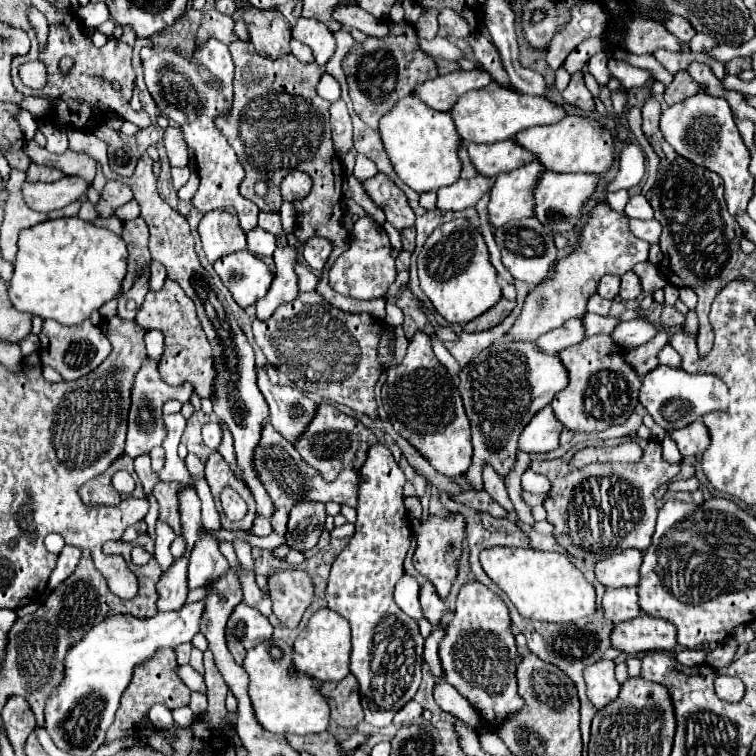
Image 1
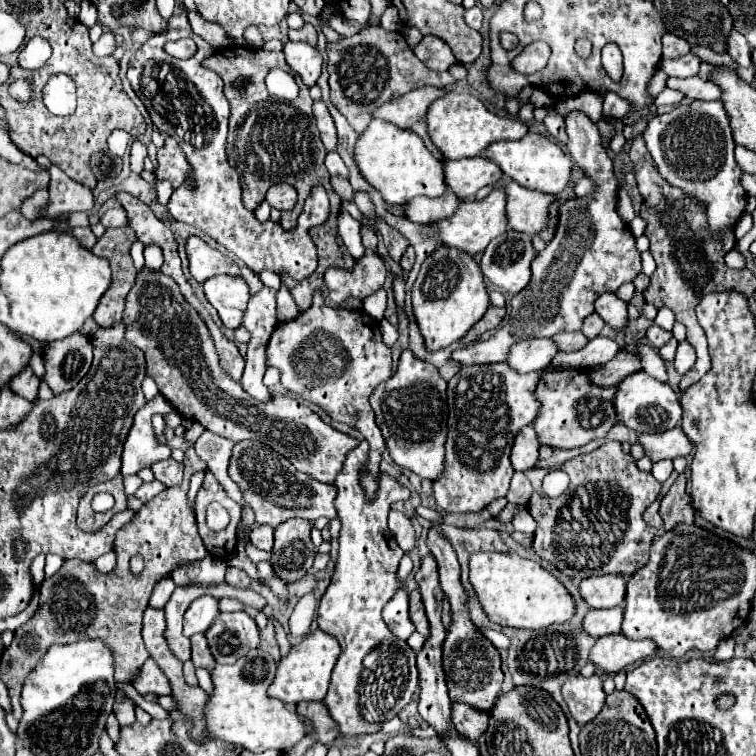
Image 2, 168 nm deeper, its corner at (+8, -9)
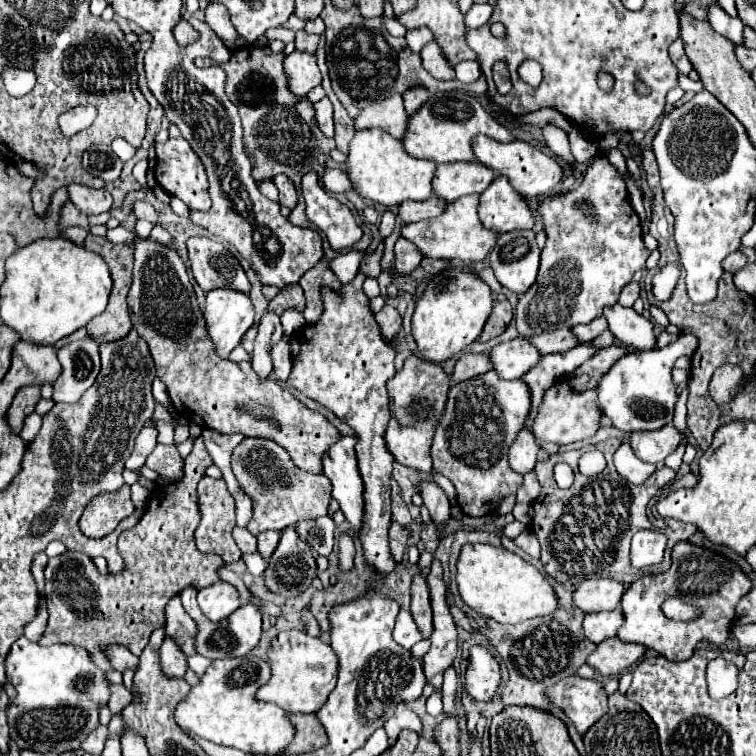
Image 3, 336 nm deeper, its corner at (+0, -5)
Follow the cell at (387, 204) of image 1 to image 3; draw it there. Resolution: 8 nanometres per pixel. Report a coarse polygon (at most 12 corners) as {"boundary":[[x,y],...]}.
{"boundary":[[404,237],[396,241],[394,271],[402,275],[418,267],[422,253]]}

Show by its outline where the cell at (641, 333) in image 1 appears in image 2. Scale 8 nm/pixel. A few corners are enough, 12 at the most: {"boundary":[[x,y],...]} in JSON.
{"boundary":[[594,337],[574,353],[558,353],[550,367],[594,367],[618,353],[618,343]]}

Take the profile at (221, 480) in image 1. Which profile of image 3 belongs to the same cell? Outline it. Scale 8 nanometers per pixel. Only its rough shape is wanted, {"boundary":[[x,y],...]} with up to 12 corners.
{"boundary":[[224,479],[198,483],[196,545],[226,563],[242,557]]}

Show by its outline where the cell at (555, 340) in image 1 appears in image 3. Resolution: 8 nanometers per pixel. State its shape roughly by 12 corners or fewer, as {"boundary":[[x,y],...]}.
{"boundary":[[524,337],[490,351],[502,379],[524,377],[540,351]]}

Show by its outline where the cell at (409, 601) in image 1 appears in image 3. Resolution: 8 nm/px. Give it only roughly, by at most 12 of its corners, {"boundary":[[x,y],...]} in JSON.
{"boundary":[[408,609],[396,617],[394,639],[408,649],[422,639]]}

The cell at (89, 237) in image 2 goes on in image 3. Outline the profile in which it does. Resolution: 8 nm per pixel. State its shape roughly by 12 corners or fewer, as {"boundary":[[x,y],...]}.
{"boundary":[[70,227],[62,235],[82,245],[88,231],[82,227]]}

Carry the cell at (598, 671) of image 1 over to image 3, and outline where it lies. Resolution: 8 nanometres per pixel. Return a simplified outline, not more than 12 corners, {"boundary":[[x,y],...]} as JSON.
{"boundary":[[578,675],[548,691],[586,733],[608,707],[604,685]]}

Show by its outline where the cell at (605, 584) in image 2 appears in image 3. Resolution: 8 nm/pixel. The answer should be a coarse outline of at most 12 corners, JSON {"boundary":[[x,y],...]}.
{"boundary":[[586,579],[574,603],[586,611],[618,609],[624,585]]}

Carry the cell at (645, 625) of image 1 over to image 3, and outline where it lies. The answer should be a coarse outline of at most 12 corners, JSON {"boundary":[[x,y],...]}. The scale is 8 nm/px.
{"boundary":[[618,637],[598,643],[588,665],[616,675],[636,663],[644,645]]}

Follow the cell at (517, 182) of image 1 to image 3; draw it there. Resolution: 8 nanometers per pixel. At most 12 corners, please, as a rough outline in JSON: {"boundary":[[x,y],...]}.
{"boundary":[[480,195],[440,217],[408,223],[402,237],[432,259],[482,261],[496,233],[478,217]]}

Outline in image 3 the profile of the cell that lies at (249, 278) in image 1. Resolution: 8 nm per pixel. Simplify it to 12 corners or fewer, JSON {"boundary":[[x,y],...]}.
{"boundary":[[212,289],[206,323],[228,357],[254,323],[246,293]]}

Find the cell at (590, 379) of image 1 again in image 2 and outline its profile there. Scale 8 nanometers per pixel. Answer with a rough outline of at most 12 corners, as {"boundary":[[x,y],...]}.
{"boundary":[[582,369],[536,387],[540,445],[574,449],[616,425],[614,387]]}

